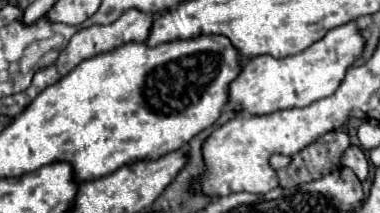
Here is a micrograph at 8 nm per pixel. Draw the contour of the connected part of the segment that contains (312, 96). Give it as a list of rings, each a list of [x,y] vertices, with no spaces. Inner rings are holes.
[[[345,23],[327,31],[325,37],[297,55],[289,55],[283,59],[275,59],[271,55],[251,57],[239,71],[239,75],[231,81],[229,101],[237,105],[237,113],[249,115],[267,115],[281,109],[307,107],[335,93],[345,77],[345,71],[353,65],[355,57],[359,57],[359,49],[363,49],[361,31],[357,31],[355,23]]]

